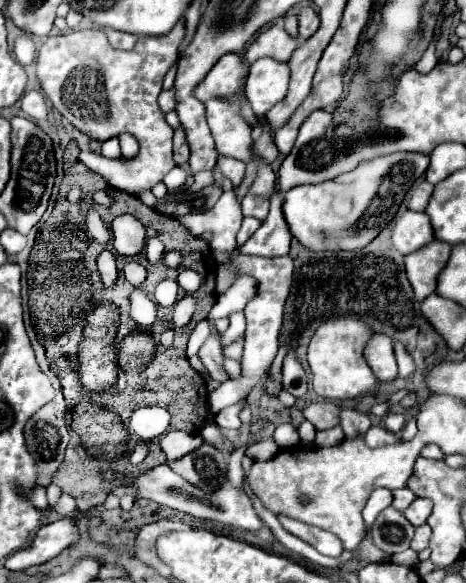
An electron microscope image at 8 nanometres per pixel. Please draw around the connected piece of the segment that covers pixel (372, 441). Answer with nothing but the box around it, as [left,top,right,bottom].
[364,425,400,447]

